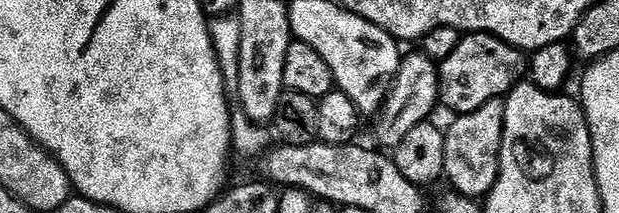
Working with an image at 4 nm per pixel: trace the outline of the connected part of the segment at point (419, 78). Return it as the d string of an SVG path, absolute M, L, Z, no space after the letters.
M414 49L413 52L402 54L401 64L397 70L393 84L389 86L389 95L385 98L385 105L376 116L377 139L385 149L395 149L415 129L415 125L426 122L433 110L438 110L441 102L441 90L439 89L439 77L441 72L439 65L431 57L427 57L424 51Z

